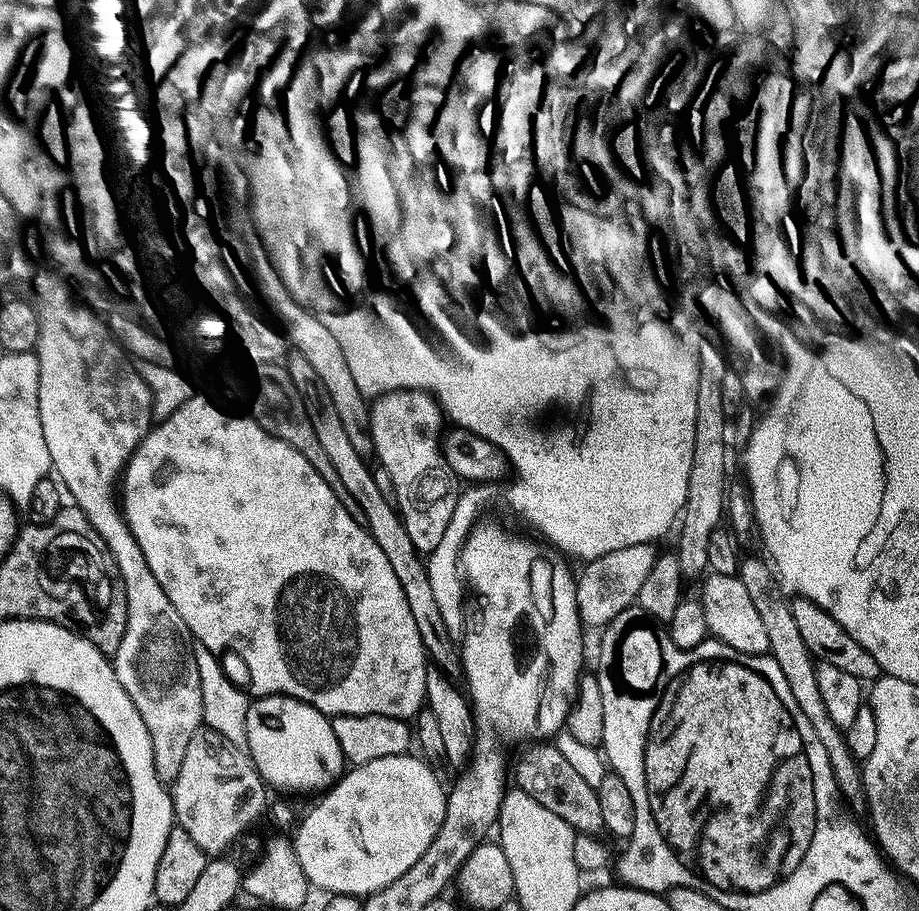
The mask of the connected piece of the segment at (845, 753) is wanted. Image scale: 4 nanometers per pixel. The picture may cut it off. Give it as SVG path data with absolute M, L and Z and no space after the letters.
M767 559L748 560L739 565L740 581L750 593L750 599L754 601L758 615L766 626L766 635L770 637L770 655L772 659L782 666L782 674L786 674L786 682L790 682L790 690L794 699L810 718L810 726L814 726L814 734L818 734L818 742L826 746L826 754L830 758L830 766L834 770L834 778L840 787L840 794L844 797L849 809L853 813L863 813L868 806L868 796L864 793L864 773L861 761L850 750L845 733L831 721L830 713L826 710L826 704L822 700L821 687L818 686L818 664L812 651L802 639L802 633L798 630L798 622L794 622L791 603L780 593L781 585L778 583L777 573L773 565Z

